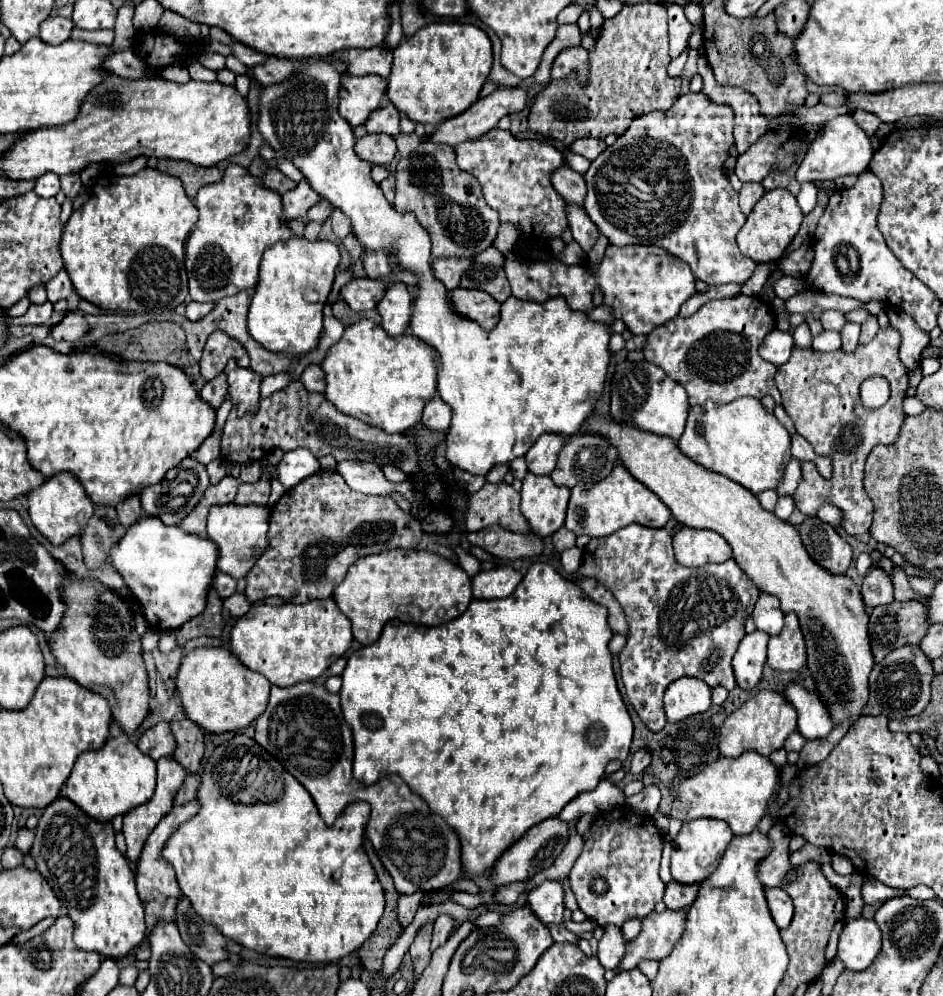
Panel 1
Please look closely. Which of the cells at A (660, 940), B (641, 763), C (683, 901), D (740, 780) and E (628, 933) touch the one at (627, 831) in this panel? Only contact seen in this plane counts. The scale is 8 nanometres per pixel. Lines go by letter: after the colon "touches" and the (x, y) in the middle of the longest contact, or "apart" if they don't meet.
A: touches (648, 914)
B: apart
C: touches (664, 892)
D: apart
E: touches (629, 920)

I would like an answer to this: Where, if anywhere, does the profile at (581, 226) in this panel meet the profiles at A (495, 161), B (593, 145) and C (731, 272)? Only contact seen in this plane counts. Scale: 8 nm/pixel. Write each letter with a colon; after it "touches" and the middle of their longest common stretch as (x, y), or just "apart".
A: touches (566, 215)
B: apart
C: touches (591, 219)

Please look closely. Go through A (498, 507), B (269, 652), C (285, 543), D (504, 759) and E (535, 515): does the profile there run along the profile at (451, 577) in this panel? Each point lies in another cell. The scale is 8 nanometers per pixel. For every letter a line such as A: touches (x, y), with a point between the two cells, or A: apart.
A: apart
B: touches (345, 616)
C: touches (366, 556)
D: touches (415, 623)
E: apart

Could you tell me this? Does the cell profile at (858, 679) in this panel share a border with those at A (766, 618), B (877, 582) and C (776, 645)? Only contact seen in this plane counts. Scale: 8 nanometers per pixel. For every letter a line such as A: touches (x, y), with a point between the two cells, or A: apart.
A: touches (777, 598)
B: touches (861, 596)
C: touches (801, 632)

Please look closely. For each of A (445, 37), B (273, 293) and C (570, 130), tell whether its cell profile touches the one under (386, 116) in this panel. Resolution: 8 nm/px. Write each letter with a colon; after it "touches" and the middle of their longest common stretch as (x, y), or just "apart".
A: touches (394, 106)
B: apart
C: apart

